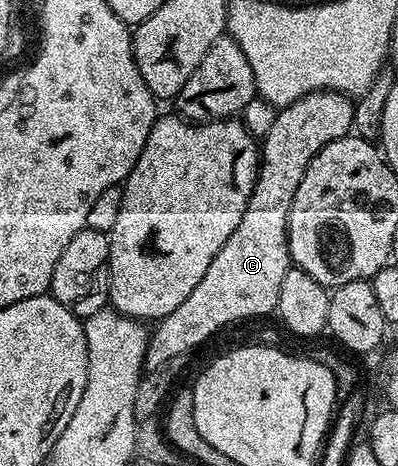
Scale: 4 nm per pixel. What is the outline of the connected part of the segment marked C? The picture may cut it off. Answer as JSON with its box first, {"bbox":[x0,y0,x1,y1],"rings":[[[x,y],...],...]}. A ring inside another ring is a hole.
{"bbox":[146,90,354,371],"rings":[[[330,90],[310,91],[295,103],[290,103],[277,112],[272,127],[260,143],[258,176],[252,189],[252,197],[244,209],[244,217],[240,217],[240,225],[236,225],[232,237],[224,241],[224,249],[212,257],[212,265],[208,265],[208,273],[200,277],[200,285],[188,293],[186,300],[172,313],[157,320],[155,329],[150,335],[150,344],[146,350],[146,371],[155,371],[166,361],[184,353],[193,352],[193,347],[210,339],[221,327],[234,323],[237,319],[250,319],[253,315],[266,315],[275,310],[280,297],[280,285],[284,285],[284,277],[292,266],[290,246],[288,245],[288,217],[292,209],[292,197],[296,197],[296,189],[300,189],[300,181],[304,181],[304,173],[316,157],[316,153],[336,139],[351,134],[354,126],[354,104],[351,96]]]}

